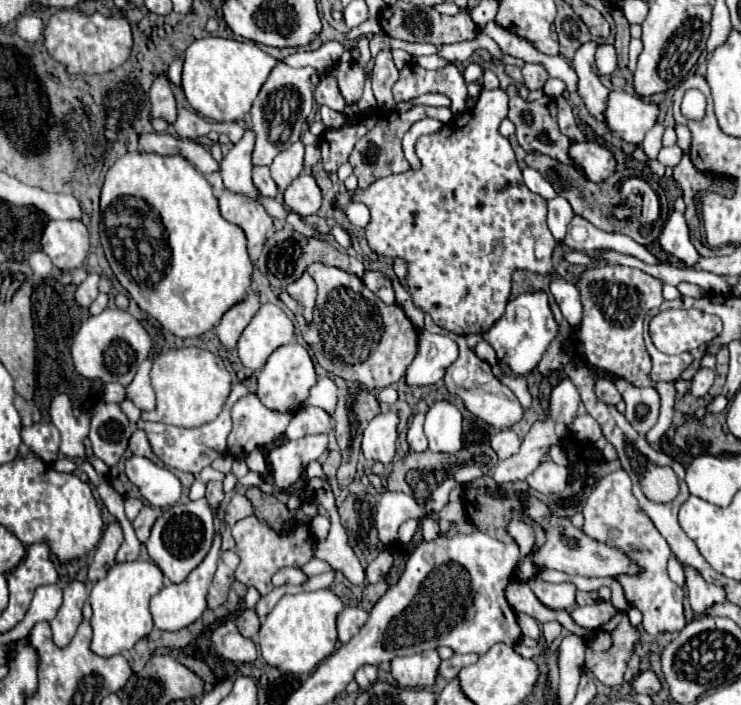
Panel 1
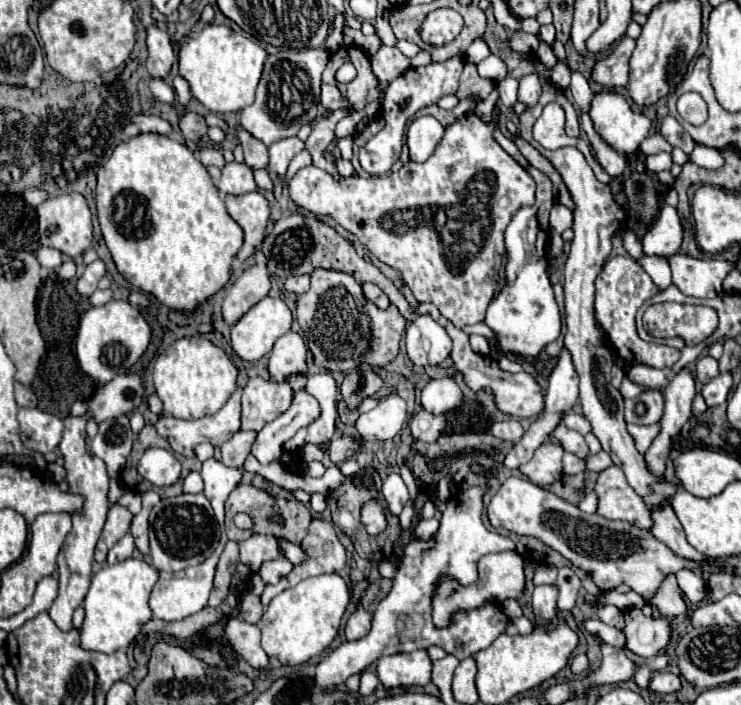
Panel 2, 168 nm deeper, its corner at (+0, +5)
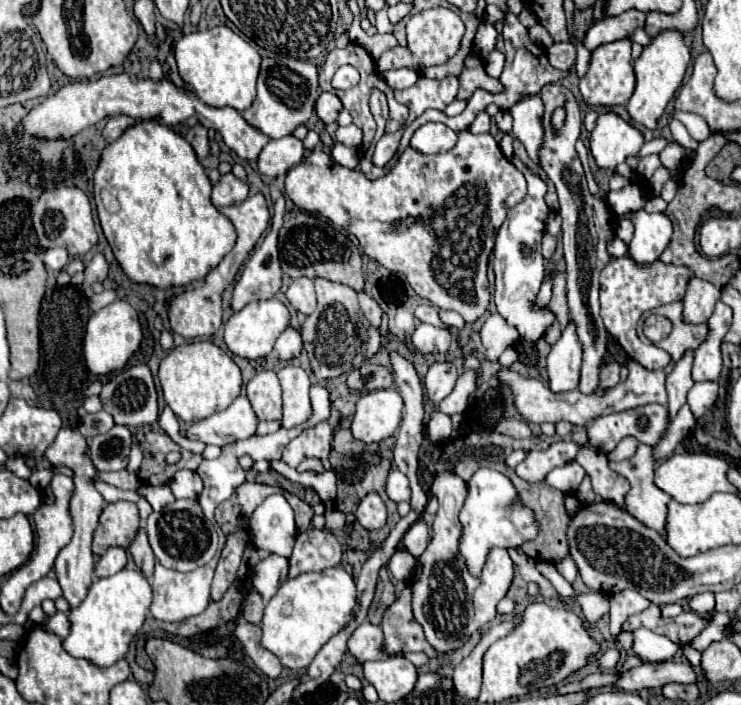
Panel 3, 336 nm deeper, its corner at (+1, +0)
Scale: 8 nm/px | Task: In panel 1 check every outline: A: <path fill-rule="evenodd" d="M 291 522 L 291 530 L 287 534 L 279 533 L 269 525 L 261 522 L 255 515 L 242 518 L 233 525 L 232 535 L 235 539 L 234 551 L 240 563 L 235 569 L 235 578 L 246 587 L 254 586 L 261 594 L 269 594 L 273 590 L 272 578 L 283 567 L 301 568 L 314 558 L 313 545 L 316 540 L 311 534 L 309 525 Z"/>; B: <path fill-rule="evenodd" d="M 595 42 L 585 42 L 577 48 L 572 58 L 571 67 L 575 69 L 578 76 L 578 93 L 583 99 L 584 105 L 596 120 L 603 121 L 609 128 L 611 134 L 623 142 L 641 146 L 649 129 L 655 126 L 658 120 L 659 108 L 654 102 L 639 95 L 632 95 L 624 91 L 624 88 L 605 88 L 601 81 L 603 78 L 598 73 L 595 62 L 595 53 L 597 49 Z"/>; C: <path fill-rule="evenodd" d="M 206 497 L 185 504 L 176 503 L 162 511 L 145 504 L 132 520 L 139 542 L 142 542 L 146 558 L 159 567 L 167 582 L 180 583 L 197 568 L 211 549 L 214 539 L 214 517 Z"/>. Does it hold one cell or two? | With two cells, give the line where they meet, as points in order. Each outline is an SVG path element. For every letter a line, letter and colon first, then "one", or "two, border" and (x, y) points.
A: one
B: two, border (611, 88), (606, 98), (603, 121)
C: two, border (159, 511), (152, 523), (149, 536), (143, 545)

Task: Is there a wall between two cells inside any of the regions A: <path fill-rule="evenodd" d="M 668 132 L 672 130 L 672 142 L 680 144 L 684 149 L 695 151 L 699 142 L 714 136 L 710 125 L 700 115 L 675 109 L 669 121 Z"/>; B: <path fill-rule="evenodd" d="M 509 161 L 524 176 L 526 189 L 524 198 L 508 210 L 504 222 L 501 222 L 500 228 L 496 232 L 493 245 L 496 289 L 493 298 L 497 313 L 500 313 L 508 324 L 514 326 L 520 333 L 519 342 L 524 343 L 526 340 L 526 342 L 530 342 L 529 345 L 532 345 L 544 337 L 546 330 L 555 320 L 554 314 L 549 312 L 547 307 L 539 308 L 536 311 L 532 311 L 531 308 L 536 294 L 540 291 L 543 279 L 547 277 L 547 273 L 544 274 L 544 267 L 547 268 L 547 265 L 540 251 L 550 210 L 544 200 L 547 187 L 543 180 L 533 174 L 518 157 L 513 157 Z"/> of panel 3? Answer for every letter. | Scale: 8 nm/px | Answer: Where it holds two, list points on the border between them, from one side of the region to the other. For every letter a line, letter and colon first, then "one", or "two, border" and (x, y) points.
A: two, border (673, 118), (676, 118), (698, 143)
B: one

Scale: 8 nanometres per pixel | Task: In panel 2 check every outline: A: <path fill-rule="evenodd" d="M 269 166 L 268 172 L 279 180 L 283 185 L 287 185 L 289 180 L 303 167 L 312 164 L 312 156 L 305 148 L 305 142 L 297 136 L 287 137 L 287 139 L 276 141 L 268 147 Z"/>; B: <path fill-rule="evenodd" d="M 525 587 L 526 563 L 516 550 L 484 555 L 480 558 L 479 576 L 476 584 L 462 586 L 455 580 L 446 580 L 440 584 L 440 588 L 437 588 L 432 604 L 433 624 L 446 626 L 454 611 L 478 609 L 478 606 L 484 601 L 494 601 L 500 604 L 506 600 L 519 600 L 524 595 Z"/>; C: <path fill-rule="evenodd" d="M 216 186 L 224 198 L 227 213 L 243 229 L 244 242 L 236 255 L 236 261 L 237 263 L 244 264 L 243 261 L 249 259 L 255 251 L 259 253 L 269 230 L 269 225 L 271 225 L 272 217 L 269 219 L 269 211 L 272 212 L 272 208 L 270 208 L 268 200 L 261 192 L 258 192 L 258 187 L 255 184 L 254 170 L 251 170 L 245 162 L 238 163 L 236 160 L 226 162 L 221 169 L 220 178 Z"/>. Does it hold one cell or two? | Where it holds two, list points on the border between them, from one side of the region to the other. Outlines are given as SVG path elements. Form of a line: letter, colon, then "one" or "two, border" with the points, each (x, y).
A: two, border (306, 148), (301, 150), (290, 161), (282, 179)
B: one
C: two, border (257, 191), (254, 190), (242, 194), (227, 193), (222, 196)

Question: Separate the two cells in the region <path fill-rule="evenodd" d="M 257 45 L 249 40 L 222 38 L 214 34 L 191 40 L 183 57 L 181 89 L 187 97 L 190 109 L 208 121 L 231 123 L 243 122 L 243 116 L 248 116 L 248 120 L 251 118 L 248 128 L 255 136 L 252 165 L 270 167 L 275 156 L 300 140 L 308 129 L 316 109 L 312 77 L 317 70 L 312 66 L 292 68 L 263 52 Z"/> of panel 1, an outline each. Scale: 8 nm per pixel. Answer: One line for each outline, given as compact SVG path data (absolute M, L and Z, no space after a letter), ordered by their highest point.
M214 34L191 40L183 57L181 87L190 109L216 123L243 122L241 118L247 118L253 101L278 63L257 45L249 40L222 38Z
M278 61L273 67L248 112L248 120L251 118L248 128L255 136L252 165L270 167L277 154L300 140L306 132L316 109L312 84L312 77L316 73L312 66L292 68L283 61Z

